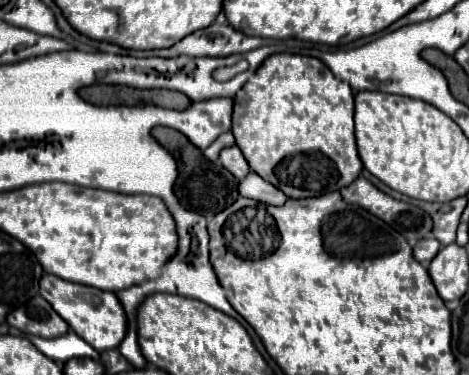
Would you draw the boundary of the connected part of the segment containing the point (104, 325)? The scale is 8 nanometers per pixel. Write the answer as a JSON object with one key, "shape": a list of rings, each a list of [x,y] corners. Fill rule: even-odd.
{"shape":[[[42,275],[40,295],[70,325],[70,329],[74,333],[78,333],[78,337],[82,337],[84,341],[94,345],[94,349],[98,349],[98,351],[116,349],[120,345],[120,341],[124,339],[124,335],[126,335],[124,309],[122,309],[120,301],[116,299],[116,295],[110,293],[110,291],[70,283],[70,281],[64,281],[64,279],[56,277],[56,275]]]}

